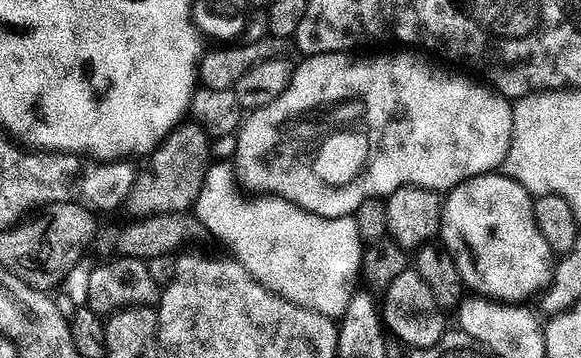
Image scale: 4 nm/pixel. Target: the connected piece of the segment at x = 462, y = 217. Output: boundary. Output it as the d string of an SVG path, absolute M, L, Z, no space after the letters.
M497 170L465 180L444 193L439 240L445 251L451 254L461 282L470 293L520 305L552 285L555 254L547 246L543 234L539 234L539 226L535 226L533 201L534 197L522 184Z

